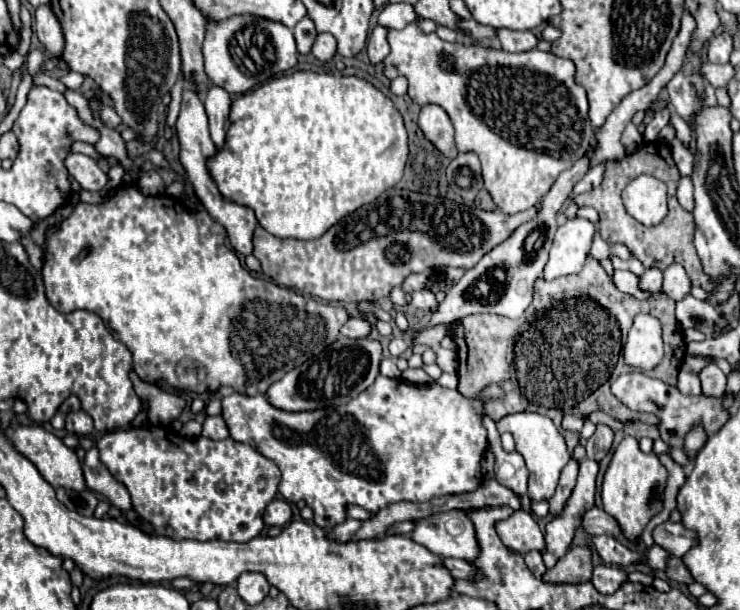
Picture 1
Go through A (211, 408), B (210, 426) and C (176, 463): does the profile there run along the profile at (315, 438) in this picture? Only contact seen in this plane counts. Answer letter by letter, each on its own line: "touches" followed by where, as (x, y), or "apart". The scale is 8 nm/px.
A: touches (222, 403)
B: touches (226, 425)
C: touches (264, 457)

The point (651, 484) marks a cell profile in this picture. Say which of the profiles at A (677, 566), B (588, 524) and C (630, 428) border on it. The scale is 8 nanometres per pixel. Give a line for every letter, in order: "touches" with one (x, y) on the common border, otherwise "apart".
A: apart
B: touches (615, 518)
C: touches (632, 435)

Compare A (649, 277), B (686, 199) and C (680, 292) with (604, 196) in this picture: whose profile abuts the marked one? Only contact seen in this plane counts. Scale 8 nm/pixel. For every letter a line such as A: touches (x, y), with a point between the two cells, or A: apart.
A: touches (654, 267)
B: touches (678, 200)
C: touches (670, 264)

